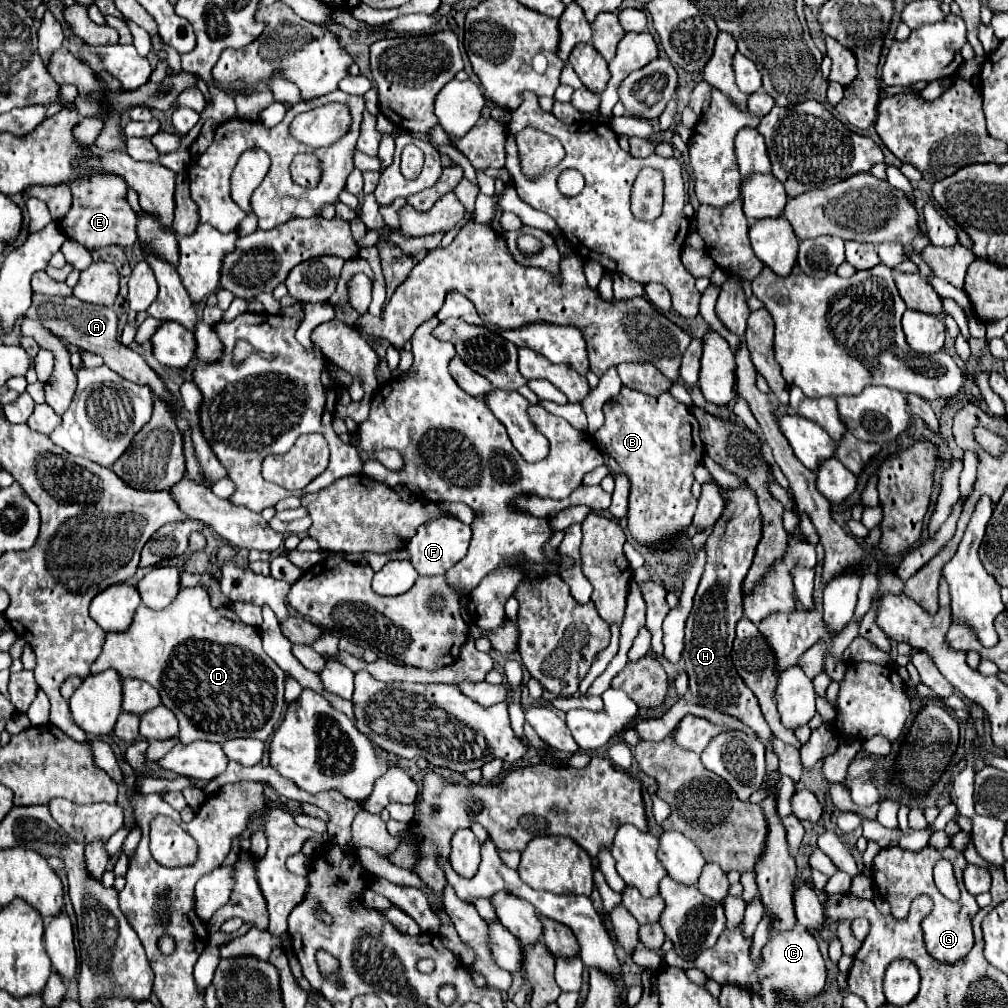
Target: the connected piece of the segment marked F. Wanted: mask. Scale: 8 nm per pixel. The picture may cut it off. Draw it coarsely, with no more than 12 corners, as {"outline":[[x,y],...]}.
{"outline":[[453,517],[409,541],[419,575],[445,575],[465,557],[469,525]]}

